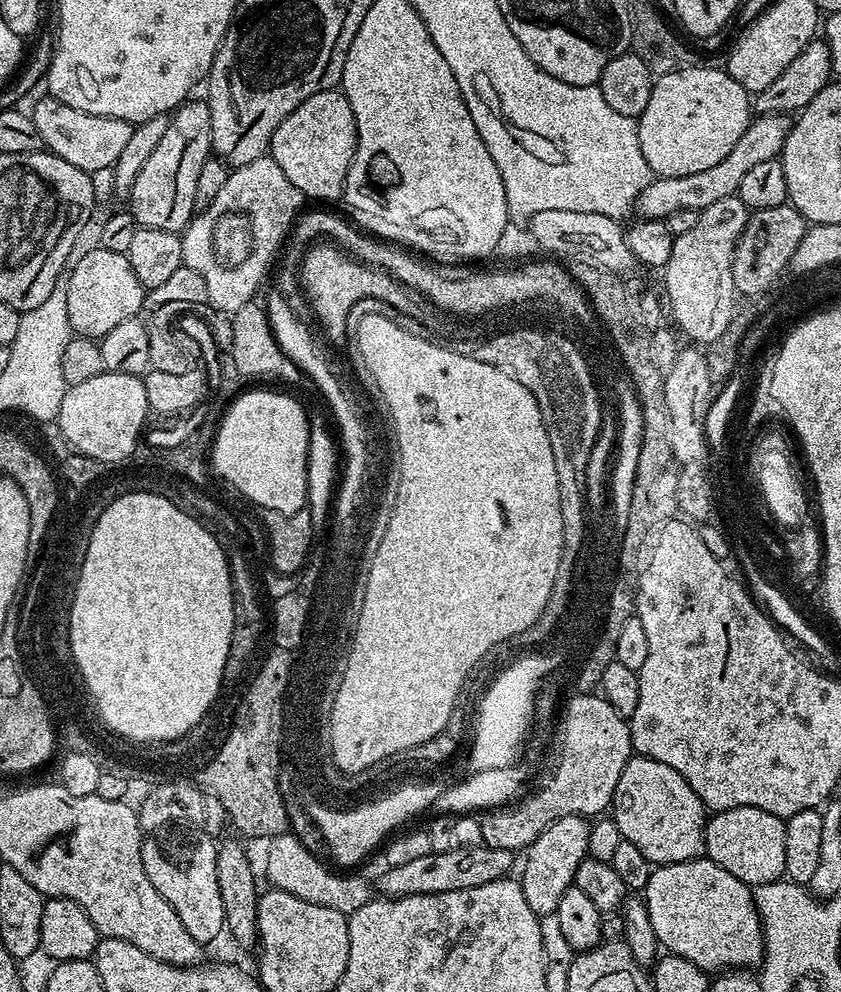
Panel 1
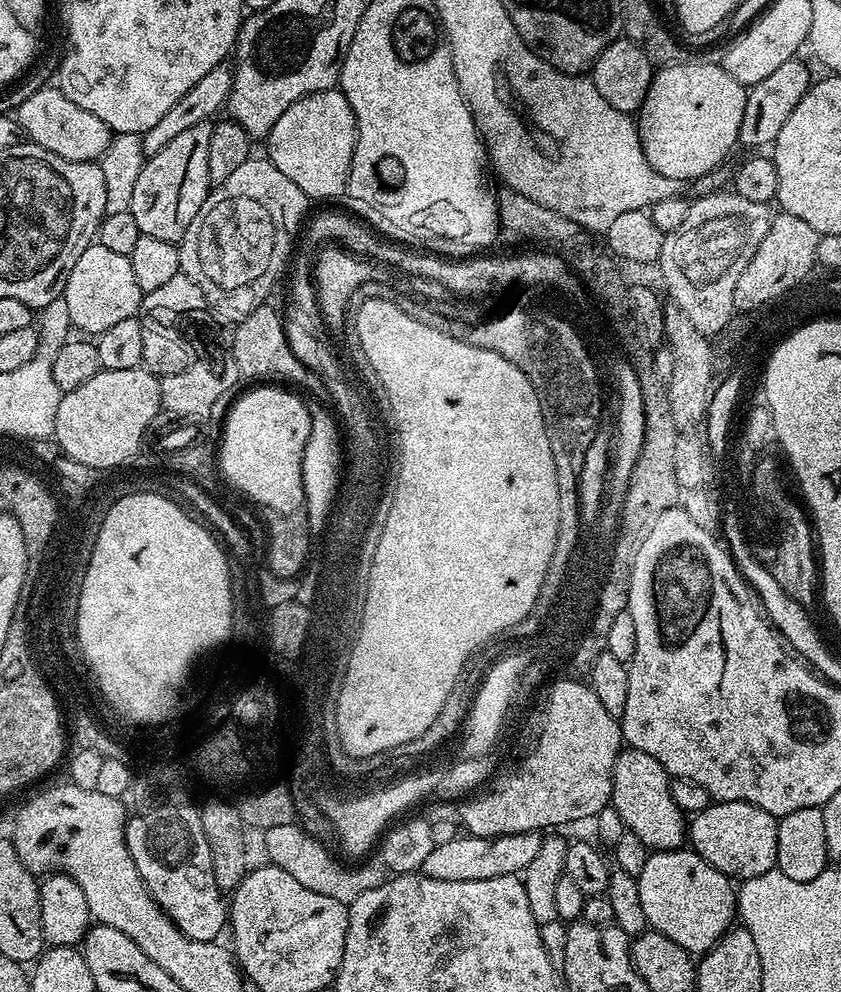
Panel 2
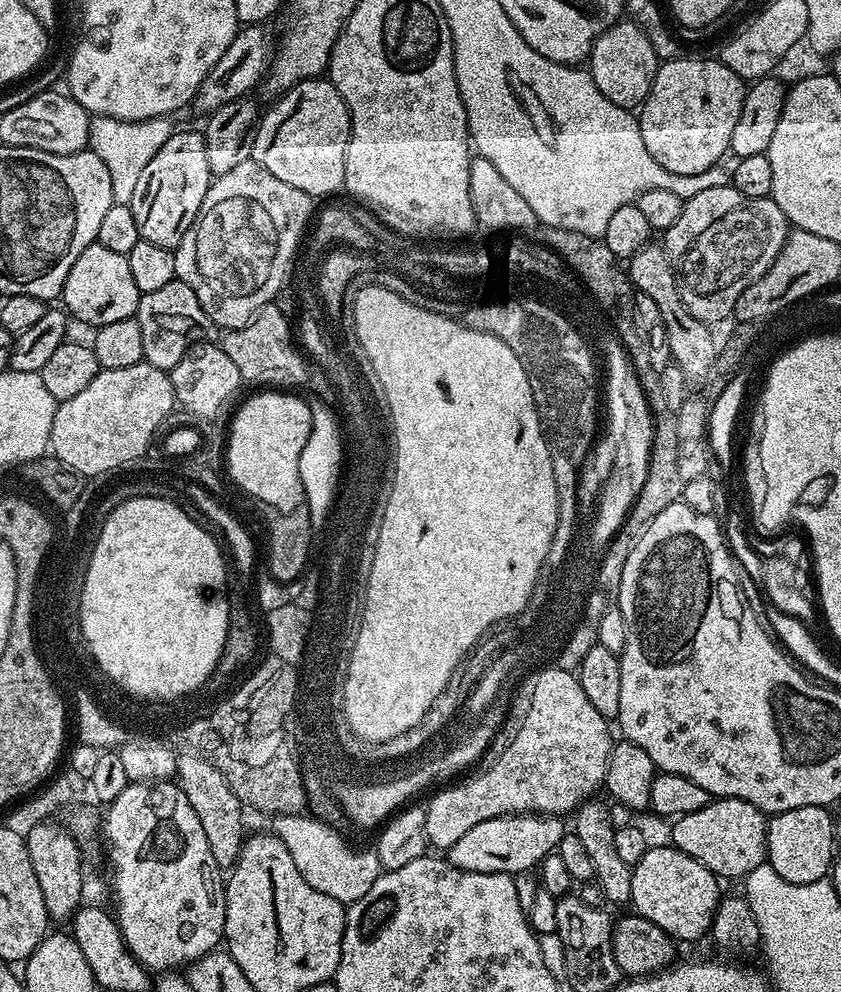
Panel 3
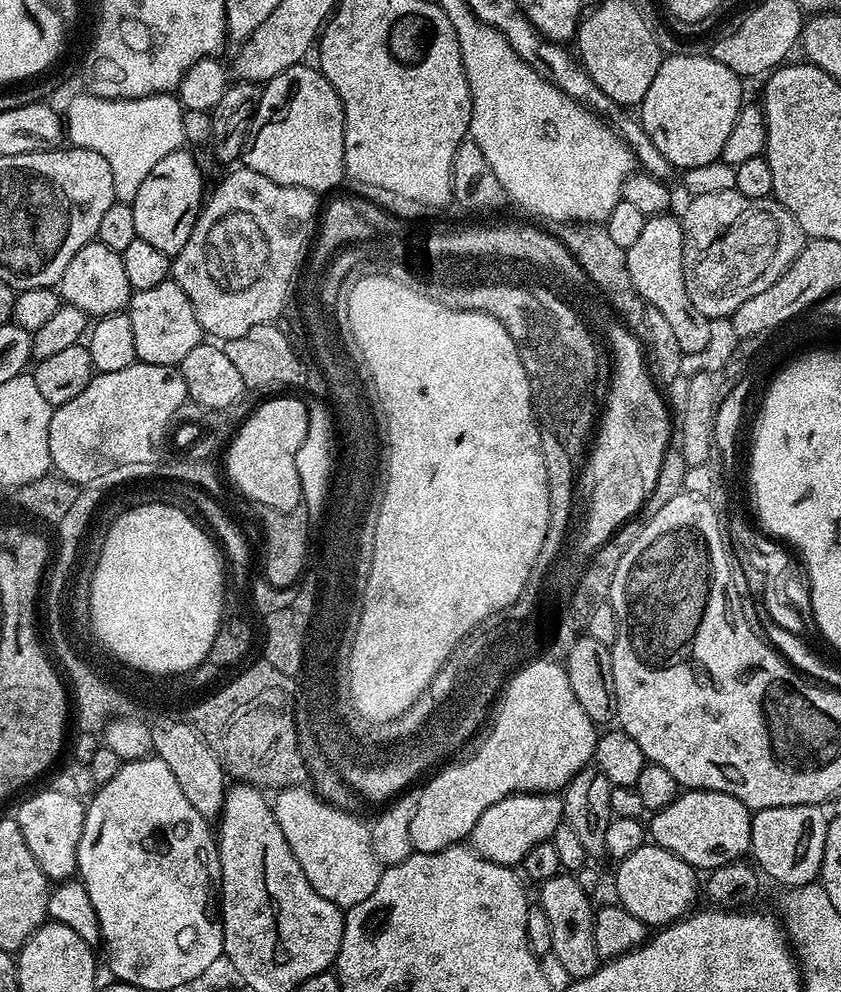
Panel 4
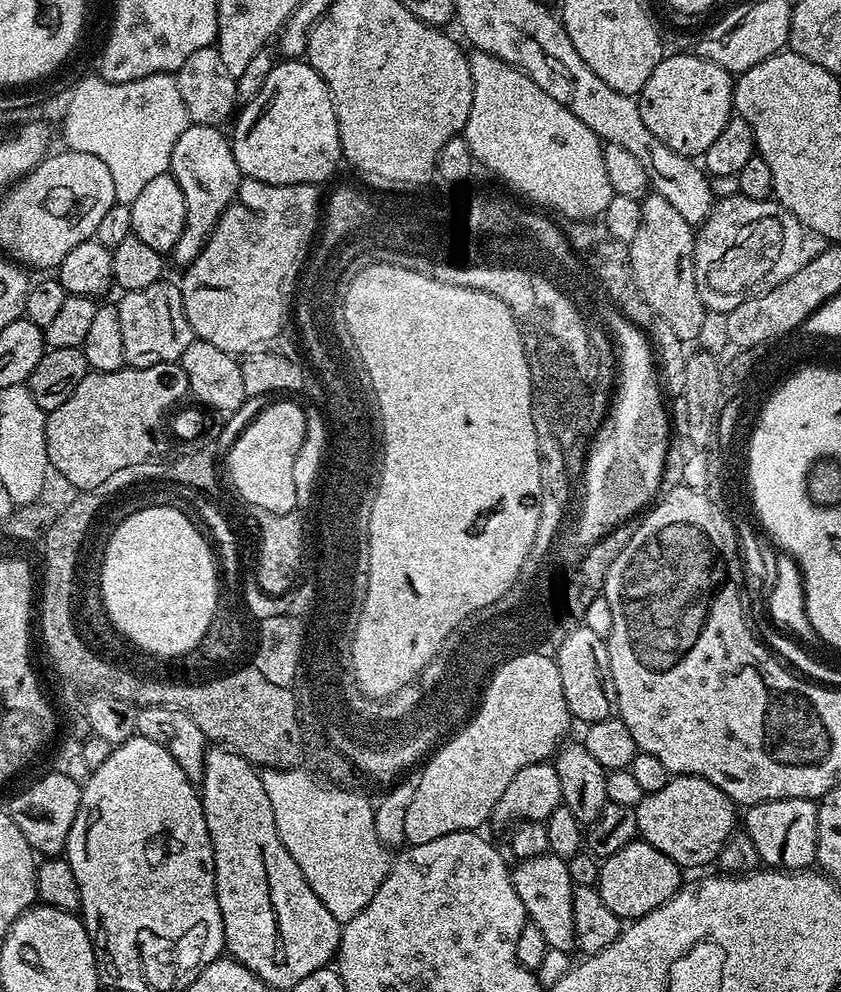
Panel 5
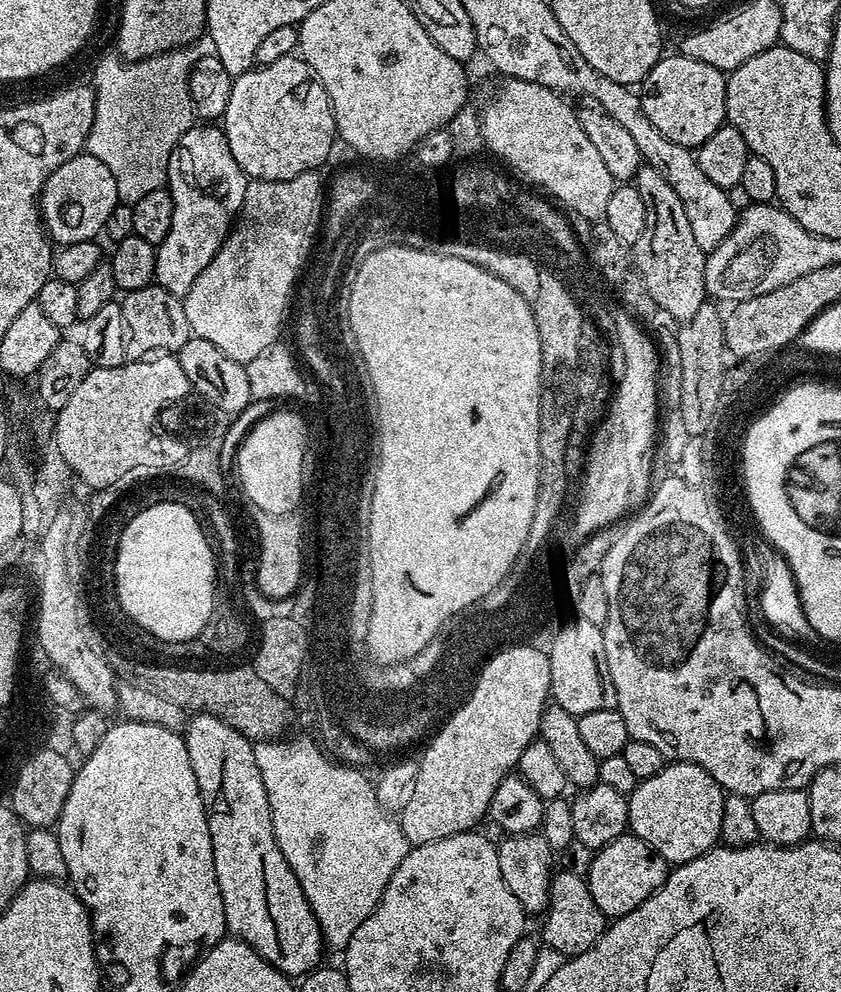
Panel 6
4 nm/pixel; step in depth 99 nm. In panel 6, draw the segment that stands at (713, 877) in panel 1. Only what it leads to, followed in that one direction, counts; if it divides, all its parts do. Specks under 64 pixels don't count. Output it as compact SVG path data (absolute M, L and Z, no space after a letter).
M631 834L619 836L592 857L592 865L586 877L590 898L594 898L594 903L598 910L602 910L605 918L625 916L630 914L630 910L642 906L646 898L650 898L663 886L669 871L668 861L663 860L649 844L642 842L642 838Z

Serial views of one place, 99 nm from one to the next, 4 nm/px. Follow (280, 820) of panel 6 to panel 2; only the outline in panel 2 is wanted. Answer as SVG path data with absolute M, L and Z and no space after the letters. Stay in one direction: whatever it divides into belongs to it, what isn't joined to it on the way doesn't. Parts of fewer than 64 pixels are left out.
M296 822L266 829L262 832L262 838L264 838L264 852L268 855L265 857L271 863L286 870L286 874L292 875L297 882L302 882L302 886L307 886L309 890L315 890L317 894L326 894L326 898L338 898L338 902L343 904L351 904L354 898L358 898L358 894L384 883L386 879L385 873L379 867L372 868L369 872L355 872L352 868L343 868L328 853L329 849L325 845L310 838L310 834L306 834Z

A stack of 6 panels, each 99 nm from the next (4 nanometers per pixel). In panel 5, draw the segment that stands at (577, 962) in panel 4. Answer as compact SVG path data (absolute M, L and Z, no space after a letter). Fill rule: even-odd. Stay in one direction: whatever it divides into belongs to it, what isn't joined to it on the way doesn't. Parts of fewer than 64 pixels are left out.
M551 854L538 858L526 858L511 869L514 890L522 898L528 920L541 930L549 948L571 953L576 948L574 930L573 882L568 873L568 861ZM517 867L517 868L516 868Z

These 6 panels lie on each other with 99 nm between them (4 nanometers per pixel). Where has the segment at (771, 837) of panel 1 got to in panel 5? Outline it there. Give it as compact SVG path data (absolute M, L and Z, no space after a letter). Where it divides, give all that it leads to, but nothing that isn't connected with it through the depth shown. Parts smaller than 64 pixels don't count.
M672 776L660 790L646 794L635 810L639 839L654 846L654 850L662 850L666 858L684 870L711 865L737 827L737 805L701 776Z

